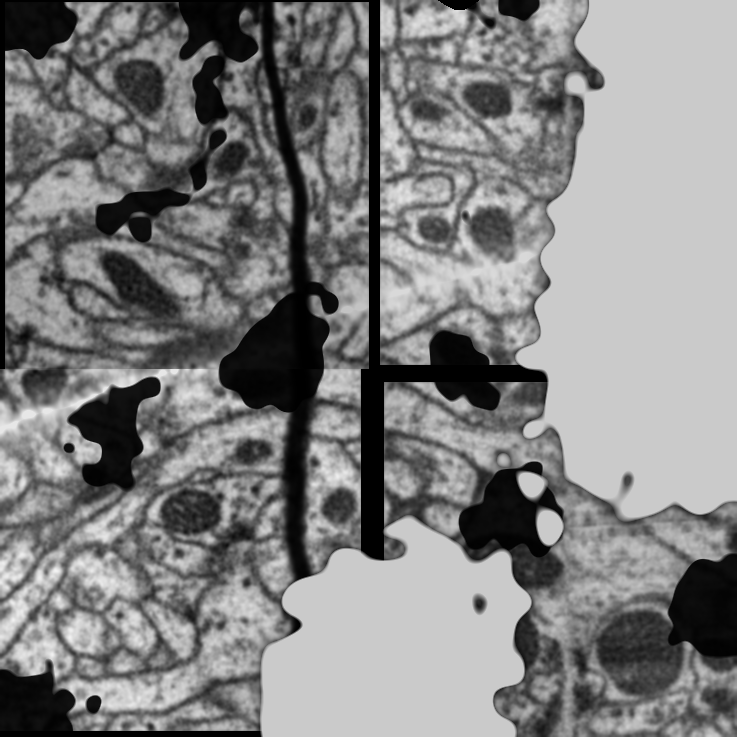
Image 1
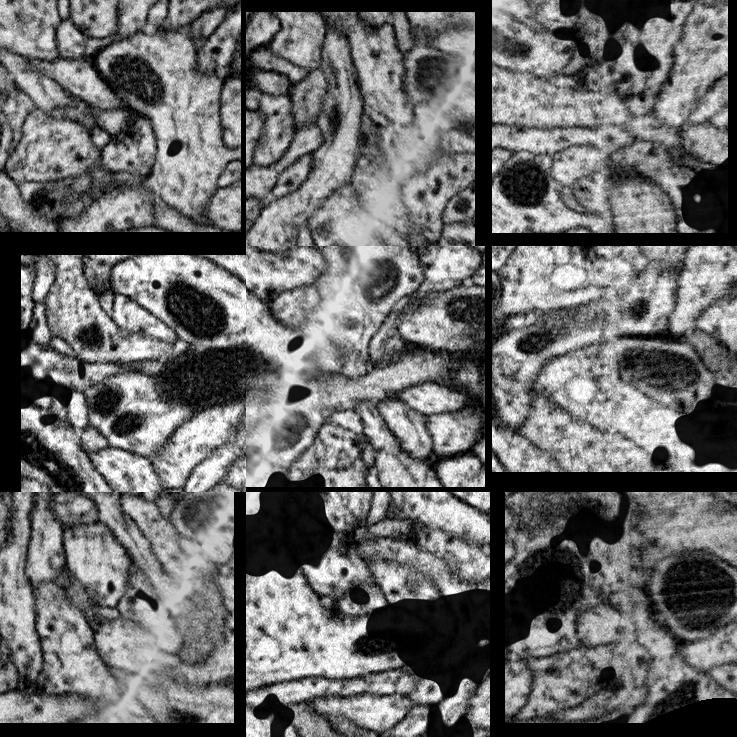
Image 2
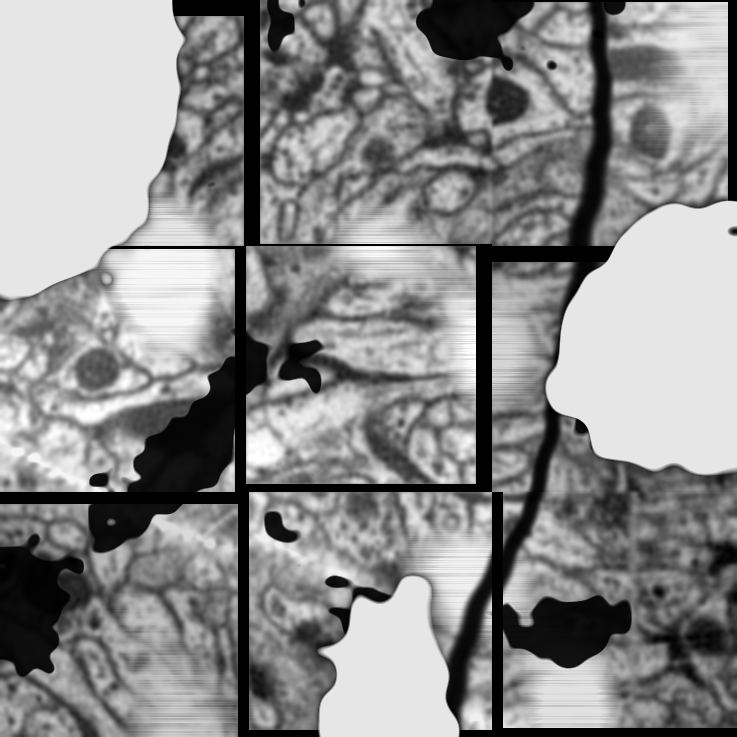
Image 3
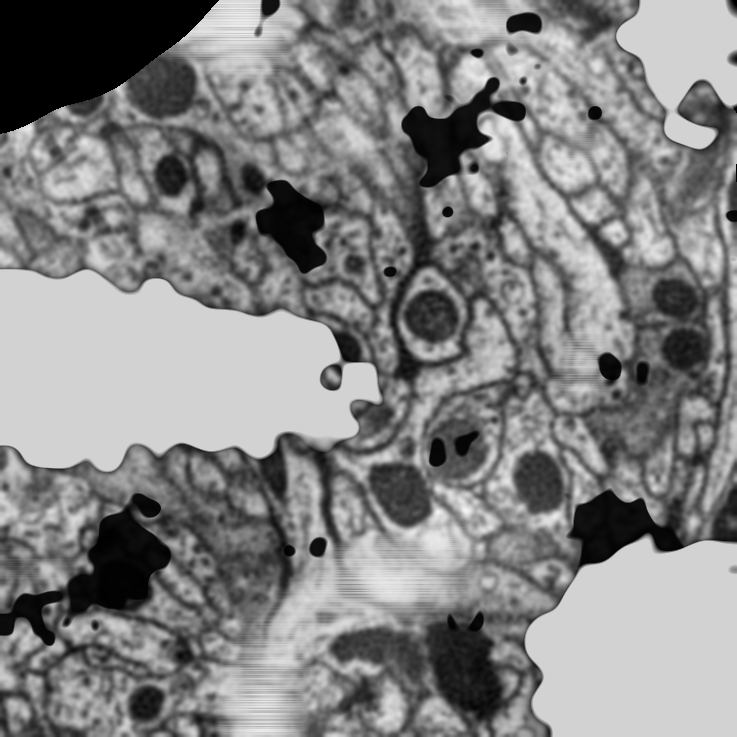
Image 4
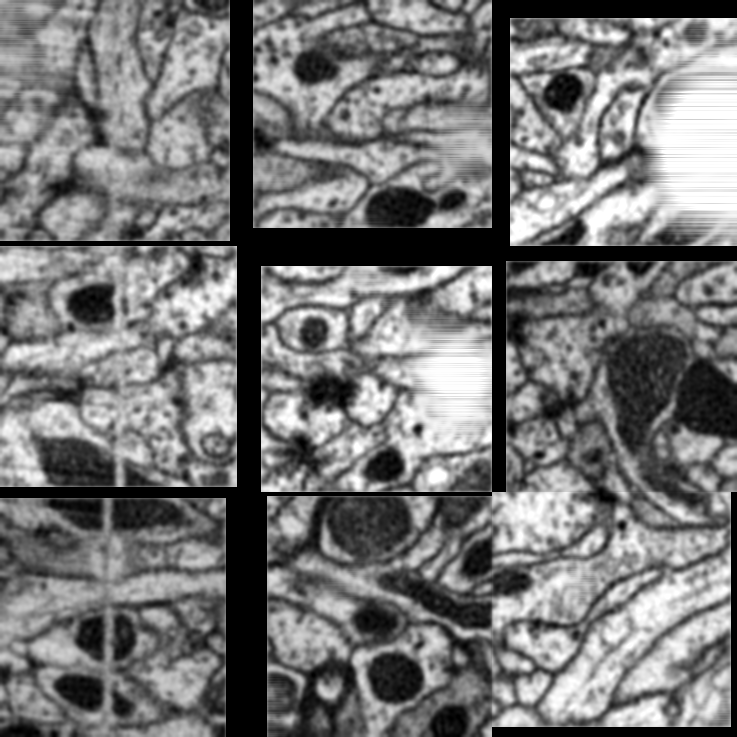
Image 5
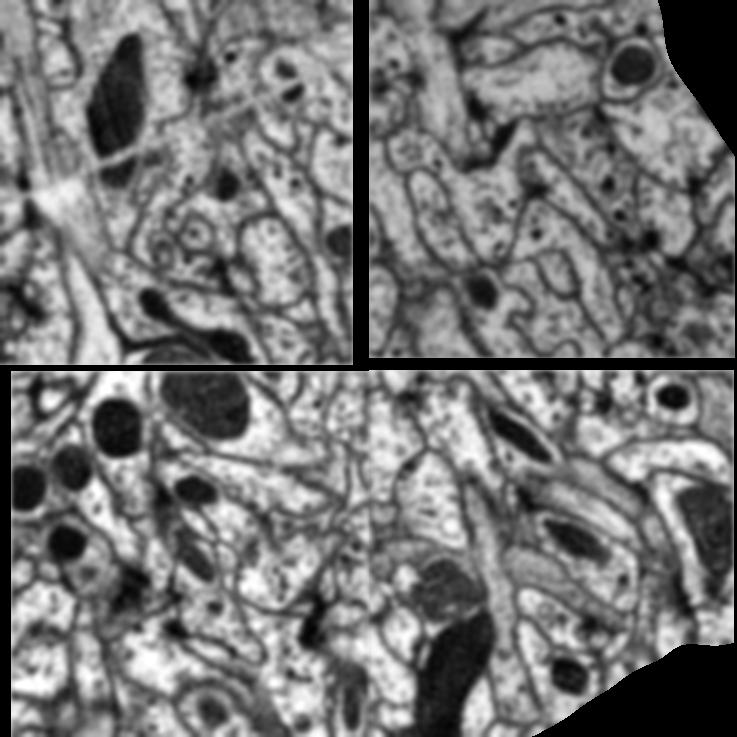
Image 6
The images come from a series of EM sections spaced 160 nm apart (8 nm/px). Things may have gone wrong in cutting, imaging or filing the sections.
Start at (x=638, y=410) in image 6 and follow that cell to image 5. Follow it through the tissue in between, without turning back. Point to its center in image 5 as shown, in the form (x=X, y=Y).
(x=531, y=132)

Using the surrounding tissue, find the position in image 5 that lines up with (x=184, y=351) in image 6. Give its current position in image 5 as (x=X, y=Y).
(x=354, y=507)

